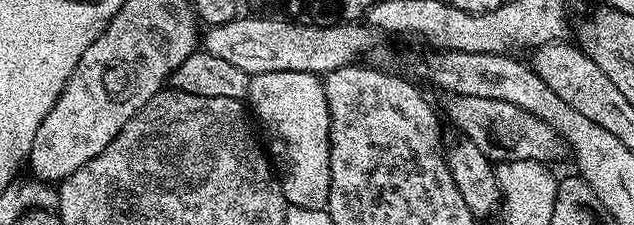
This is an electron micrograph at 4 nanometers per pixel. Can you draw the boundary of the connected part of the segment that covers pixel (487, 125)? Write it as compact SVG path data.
M446 92L438 96L437 106L442 117L446 121L448 118L459 129L456 131L462 137L473 140L473 144L477 144L477 148L481 148L481 152L492 163L529 160L552 164L562 156L563 150L565 154L565 143L561 135L545 120L533 116L533 112L517 108L517 104L505 100L489 100L485 96L461 96Z

